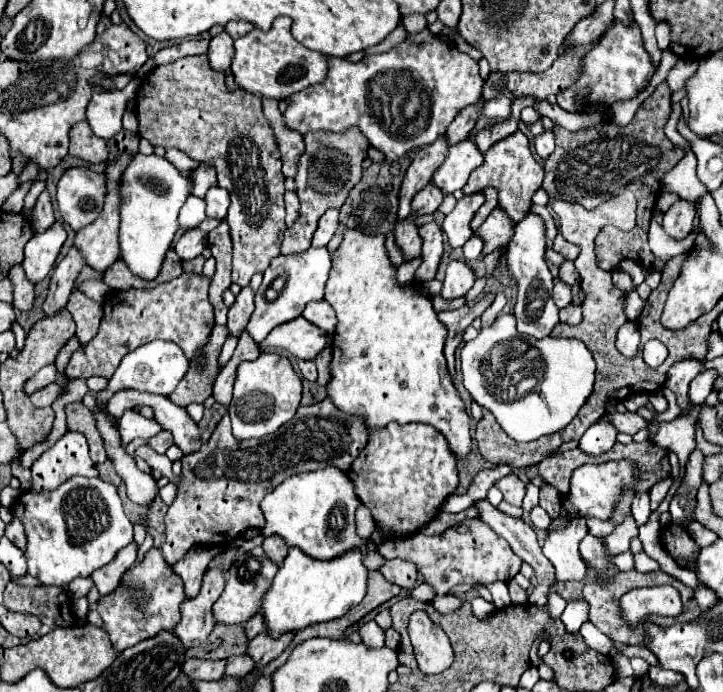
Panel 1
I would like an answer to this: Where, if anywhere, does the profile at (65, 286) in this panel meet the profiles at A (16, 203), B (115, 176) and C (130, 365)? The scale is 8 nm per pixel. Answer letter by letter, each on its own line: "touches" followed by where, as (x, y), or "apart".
A: apart
B: touches (81, 254)
C: apart

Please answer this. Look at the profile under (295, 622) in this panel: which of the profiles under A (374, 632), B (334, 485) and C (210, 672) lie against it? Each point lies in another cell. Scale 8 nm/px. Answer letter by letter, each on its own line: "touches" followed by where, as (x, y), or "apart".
A: apart
B: touches (326, 559)
C: apart

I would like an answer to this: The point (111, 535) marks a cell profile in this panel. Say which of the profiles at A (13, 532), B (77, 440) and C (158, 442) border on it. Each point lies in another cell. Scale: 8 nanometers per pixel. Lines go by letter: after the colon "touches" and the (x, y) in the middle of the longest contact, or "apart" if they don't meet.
A: touches (23, 527)
B: touches (62, 483)
C: apart

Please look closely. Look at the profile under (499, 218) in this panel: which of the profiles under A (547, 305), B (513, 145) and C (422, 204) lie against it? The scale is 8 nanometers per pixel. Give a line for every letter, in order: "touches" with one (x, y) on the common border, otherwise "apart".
A: touches (512, 235)
B: touches (506, 214)
C: apart

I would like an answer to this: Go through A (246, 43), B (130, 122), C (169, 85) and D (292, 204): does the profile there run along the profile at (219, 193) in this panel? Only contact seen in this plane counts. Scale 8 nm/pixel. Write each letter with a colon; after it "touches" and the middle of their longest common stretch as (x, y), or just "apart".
A: apart
B: apart
C: touches (229, 197)
D: apart

